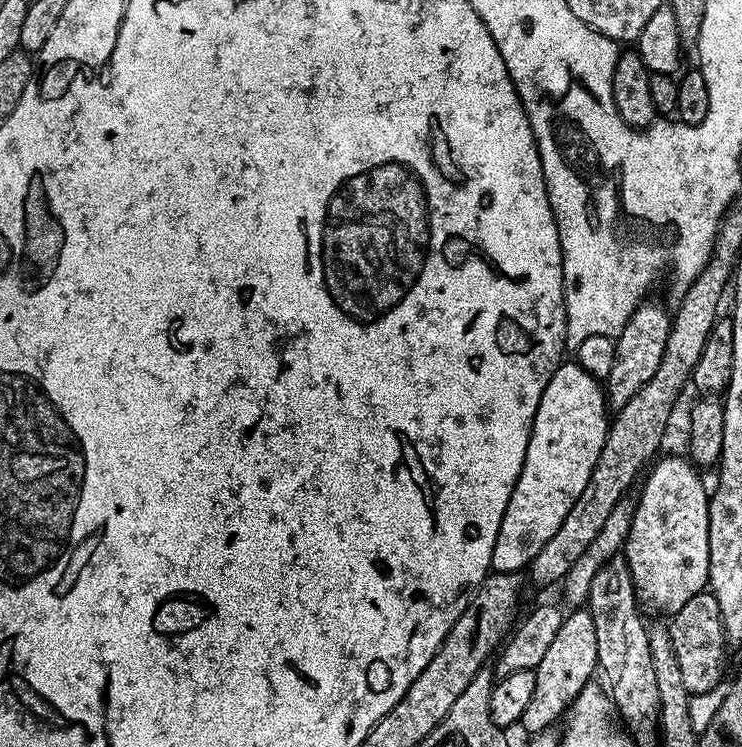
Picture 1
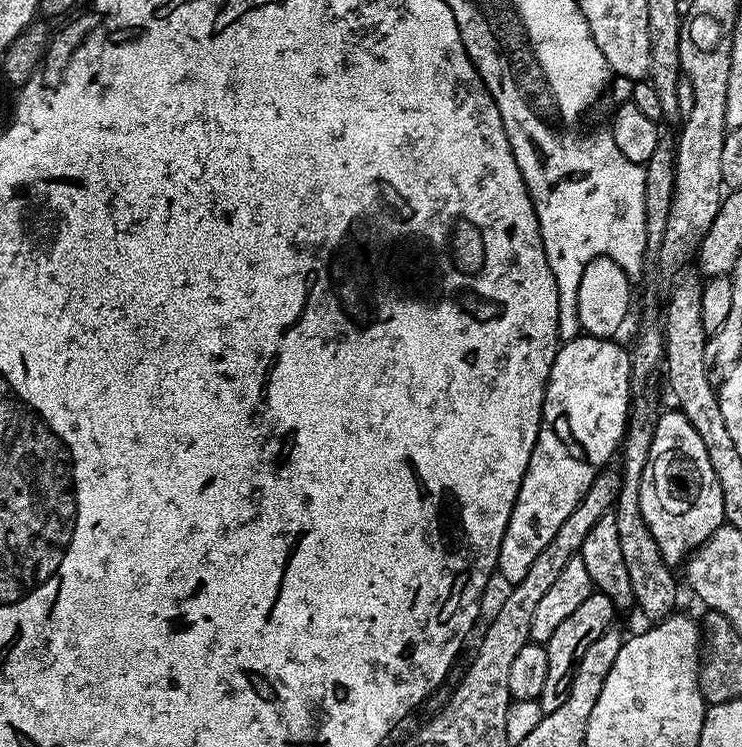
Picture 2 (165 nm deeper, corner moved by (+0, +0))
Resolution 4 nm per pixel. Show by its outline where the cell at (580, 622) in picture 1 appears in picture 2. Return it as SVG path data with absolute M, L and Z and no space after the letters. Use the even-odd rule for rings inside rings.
M593 590L582 602L582 606L576 607L574 614L570 614L562 621L562 626L554 630L554 634L548 639L546 645L550 666L546 669L546 683L542 685L542 694L538 701L541 713L553 712L566 702L566 694L570 690L572 671L576 669L576 663L586 654L586 649L594 638L598 638L607 629L613 627L612 615L617 615L618 609L612 599L606 594Z

